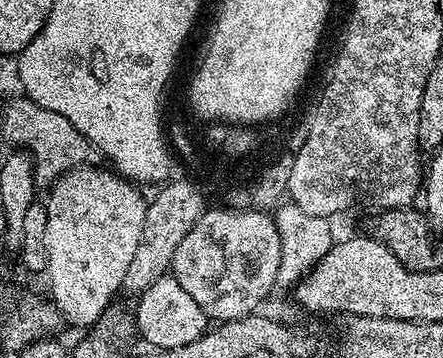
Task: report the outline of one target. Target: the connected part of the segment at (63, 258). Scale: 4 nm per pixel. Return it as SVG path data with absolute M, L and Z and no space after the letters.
M87 164L79 166L76 170L69 170L67 174L62 175L57 182L54 183L48 190L48 195L45 199L46 211L48 212L48 240L46 247L48 248L48 260L46 261L45 277L50 277L50 294L58 311L61 312L63 319L67 323L70 322L74 326L82 326L81 328L89 328L98 321L98 317L104 312L104 308L108 308L115 301L114 293L117 295L122 288L124 280L124 272L128 272L128 264L132 264L132 256L136 256L136 248L140 244L140 236L144 232L144 216L146 215L146 207L148 205L147 195L142 195L135 183L125 179L121 174L113 169L93 170L93 165Z

